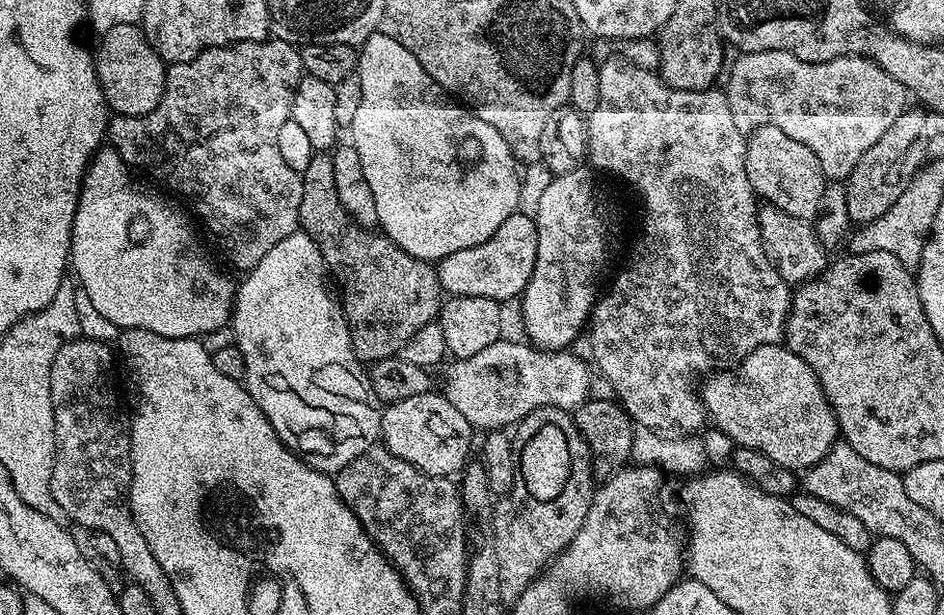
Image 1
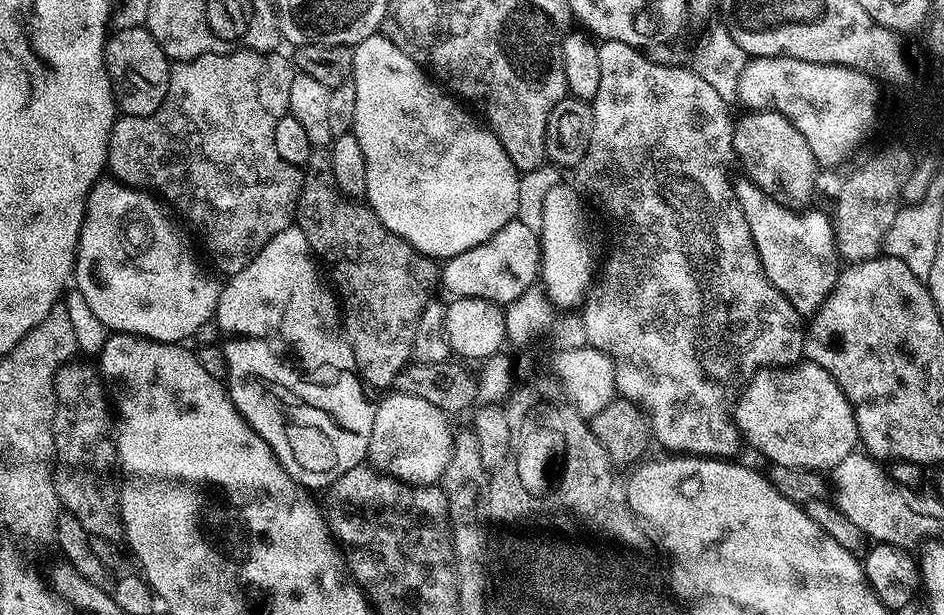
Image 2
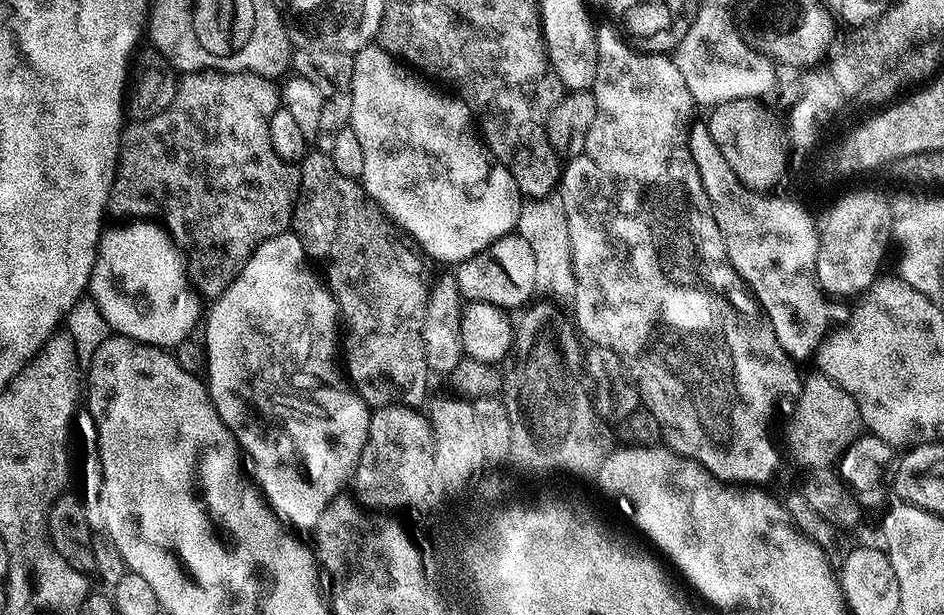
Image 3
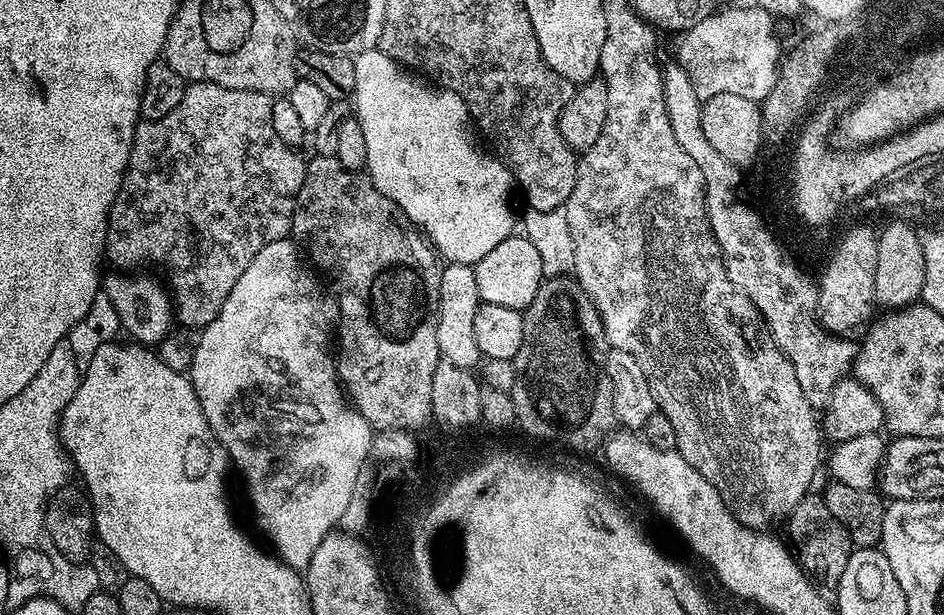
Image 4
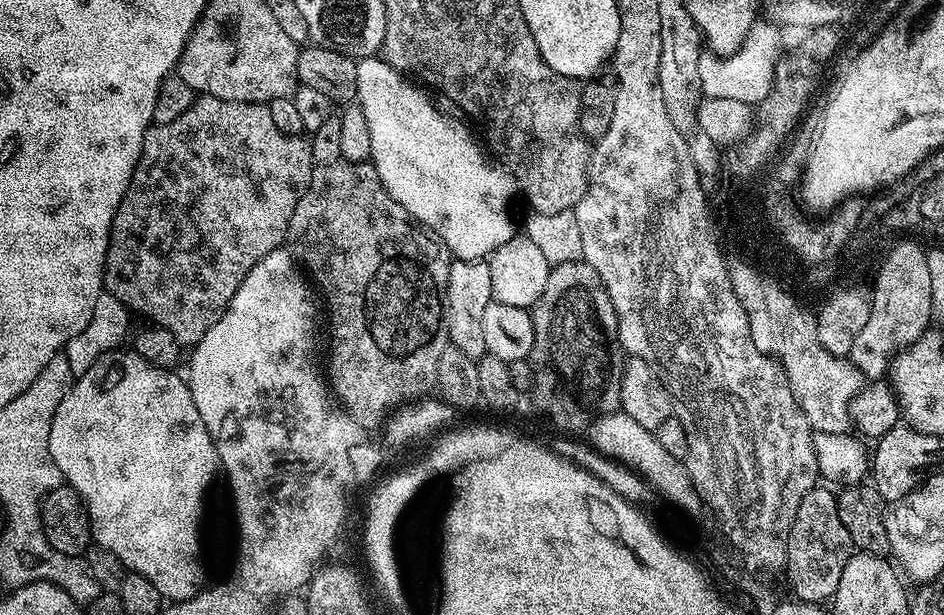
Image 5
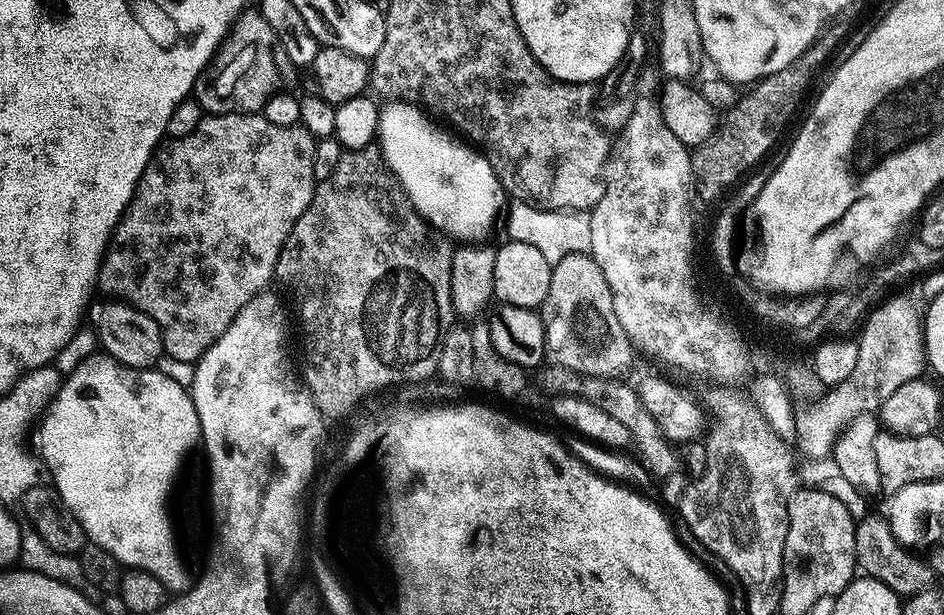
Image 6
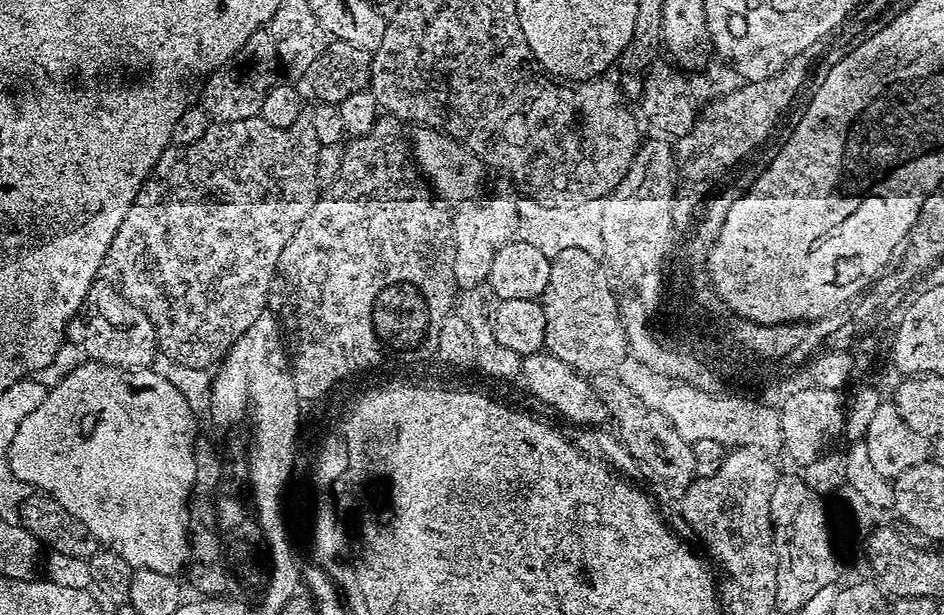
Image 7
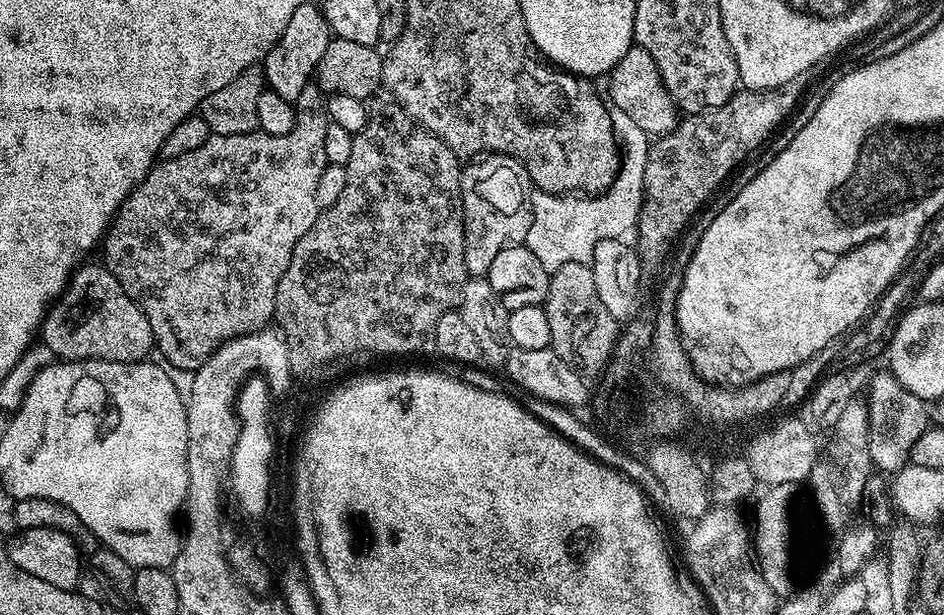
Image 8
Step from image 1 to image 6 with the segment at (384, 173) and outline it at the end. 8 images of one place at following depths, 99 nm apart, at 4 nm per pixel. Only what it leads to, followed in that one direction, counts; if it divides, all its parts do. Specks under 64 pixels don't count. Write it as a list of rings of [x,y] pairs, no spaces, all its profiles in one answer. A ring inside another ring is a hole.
[[[412,102],[388,103],[392,104],[385,103],[380,110],[380,155],[417,214],[453,241],[487,241],[484,239],[491,234],[492,223],[499,212],[501,215],[506,200],[505,190],[487,156],[459,135],[443,132],[423,107]]]

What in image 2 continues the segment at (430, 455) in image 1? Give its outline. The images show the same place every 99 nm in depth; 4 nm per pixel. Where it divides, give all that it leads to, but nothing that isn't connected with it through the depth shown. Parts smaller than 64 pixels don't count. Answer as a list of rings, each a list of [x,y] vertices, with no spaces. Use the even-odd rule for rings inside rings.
[[[393,391],[376,404],[374,430],[370,430],[367,463],[377,472],[403,484],[432,486],[443,477],[452,453],[454,428],[448,425],[449,413],[414,394]]]

